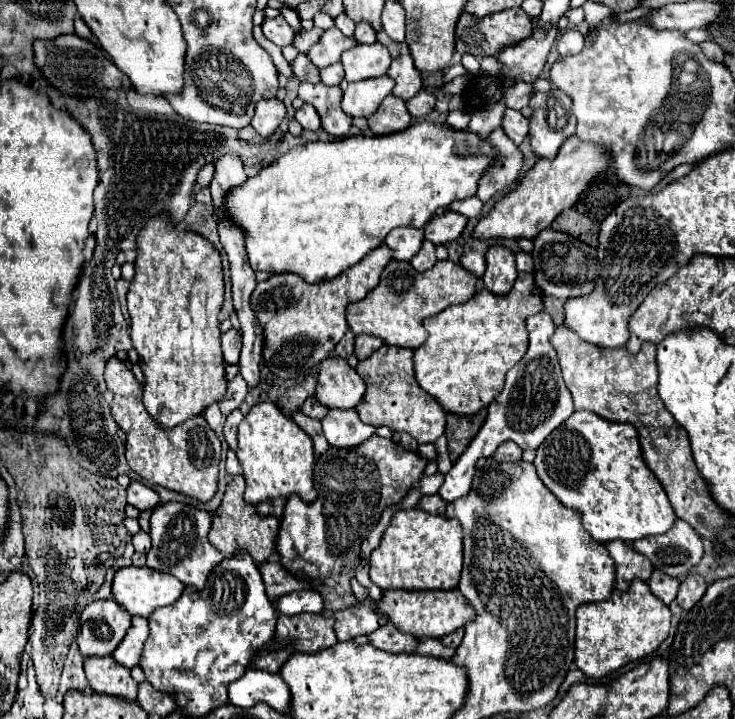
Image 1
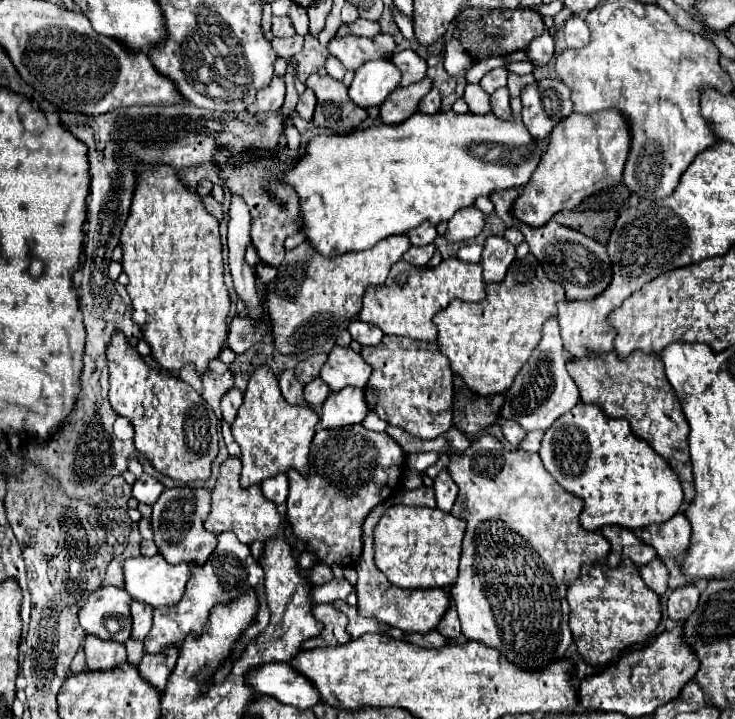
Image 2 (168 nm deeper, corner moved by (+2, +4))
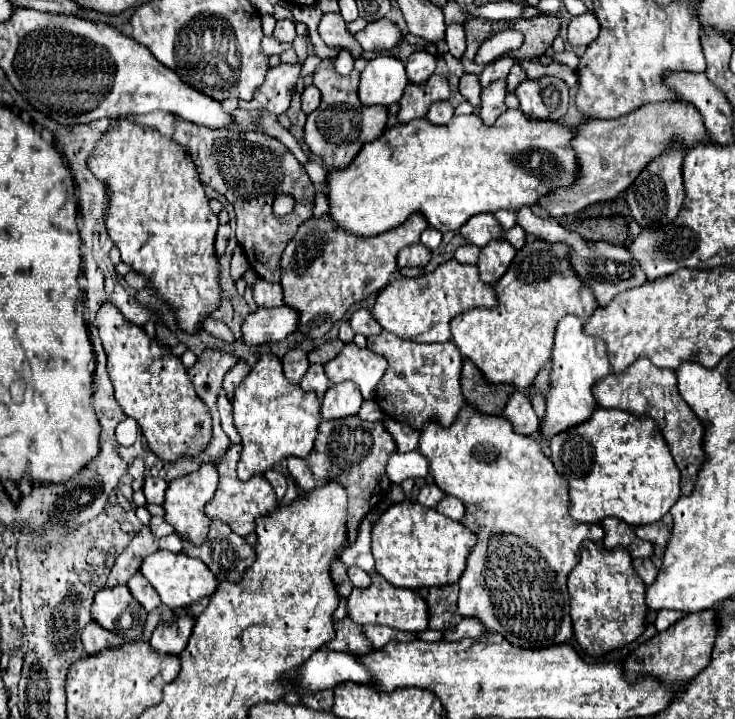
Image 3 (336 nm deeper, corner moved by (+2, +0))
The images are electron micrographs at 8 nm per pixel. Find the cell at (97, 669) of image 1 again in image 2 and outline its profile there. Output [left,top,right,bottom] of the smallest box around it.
[84,634,126,670]

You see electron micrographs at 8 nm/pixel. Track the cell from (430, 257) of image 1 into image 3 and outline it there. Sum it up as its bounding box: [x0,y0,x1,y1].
[398,244,430,268]

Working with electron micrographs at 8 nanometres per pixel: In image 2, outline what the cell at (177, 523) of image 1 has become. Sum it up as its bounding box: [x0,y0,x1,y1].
[152,488,216,564]

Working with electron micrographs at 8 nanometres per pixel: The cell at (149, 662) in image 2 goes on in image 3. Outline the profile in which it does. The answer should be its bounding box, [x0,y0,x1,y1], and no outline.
[150,608,194,654]

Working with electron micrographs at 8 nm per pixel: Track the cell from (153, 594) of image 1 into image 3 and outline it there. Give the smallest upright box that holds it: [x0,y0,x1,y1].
[140,550,218,610]

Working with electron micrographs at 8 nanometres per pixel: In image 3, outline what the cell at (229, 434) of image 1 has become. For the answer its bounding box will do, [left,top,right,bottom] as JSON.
[224,362,250,400]

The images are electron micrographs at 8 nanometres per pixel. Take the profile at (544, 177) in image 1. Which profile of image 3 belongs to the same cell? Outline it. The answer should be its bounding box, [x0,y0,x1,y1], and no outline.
[538,100,706,218]

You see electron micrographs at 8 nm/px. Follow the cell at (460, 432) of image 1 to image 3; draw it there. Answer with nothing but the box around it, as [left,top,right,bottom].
[460,360,514,416]

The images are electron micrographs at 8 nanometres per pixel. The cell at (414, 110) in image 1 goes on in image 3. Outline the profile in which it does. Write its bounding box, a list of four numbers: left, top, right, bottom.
[426,100,454,124]

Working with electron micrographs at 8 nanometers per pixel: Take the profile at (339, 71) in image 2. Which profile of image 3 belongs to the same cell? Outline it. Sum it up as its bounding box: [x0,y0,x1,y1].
[334,52,354,76]

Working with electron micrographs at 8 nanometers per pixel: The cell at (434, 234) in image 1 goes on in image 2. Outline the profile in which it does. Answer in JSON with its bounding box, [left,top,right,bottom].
[446,206,486,242]

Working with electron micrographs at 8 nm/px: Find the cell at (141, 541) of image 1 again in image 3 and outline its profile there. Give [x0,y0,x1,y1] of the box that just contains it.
[148,516,174,538]

